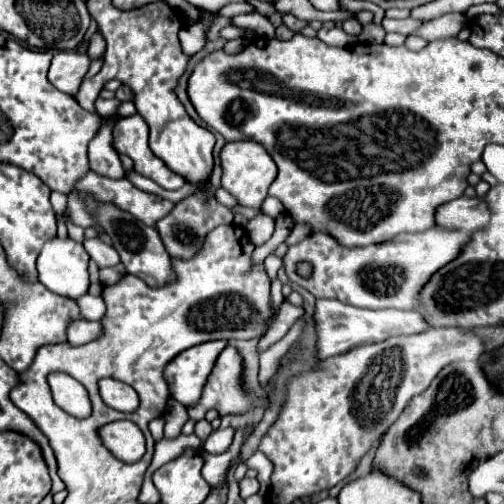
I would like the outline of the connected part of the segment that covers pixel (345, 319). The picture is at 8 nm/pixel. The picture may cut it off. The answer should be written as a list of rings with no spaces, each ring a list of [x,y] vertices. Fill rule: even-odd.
[[[318,299],[316,301],[316,325],[318,325],[318,357],[326,359],[332,355],[340,355],[360,345],[380,343],[384,339],[396,335],[416,335],[430,329],[430,323],[424,319],[420,311],[400,311],[400,309],[360,309],[334,299]]]

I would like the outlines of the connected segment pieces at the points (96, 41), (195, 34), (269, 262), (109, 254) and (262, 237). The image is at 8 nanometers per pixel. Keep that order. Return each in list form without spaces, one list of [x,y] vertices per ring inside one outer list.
[[[96,31],[96,33],[92,35],[90,43],[88,43],[88,57],[90,57],[90,59],[98,59],[98,57],[104,55],[104,49],[106,49],[106,41],[104,41],[102,33]]]
[[[200,23],[200,27],[182,27],[178,37],[180,37],[184,53],[192,55],[192,53],[196,53],[196,51],[200,51],[204,47],[206,27],[204,27],[204,23]]]
[[[268,255],[264,263],[266,263],[266,271],[268,271],[270,279],[276,279],[276,273],[278,273],[278,269],[284,265],[284,259],[278,257],[278,255]]]
[[[100,237],[94,239],[86,239],[84,241],[84,249],[88,251],[88,255],[98,263],[98,267],[114,267],[120,263],[118,253],[114,251],[114,247],[106,245]]]
[[[258,215],[258,217],[250,219],[250,223],[246,227],[246,233],[254,243],[264,245],[274,233],[274,219],[266,217],[266,215]]]

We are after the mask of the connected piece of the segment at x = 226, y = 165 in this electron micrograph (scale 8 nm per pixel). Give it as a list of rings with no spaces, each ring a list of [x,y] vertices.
[[[232,141],[226,143],[220,151],[220,159],[222,159],[222,187],[226,191],[230,191],[238,203],[242,207],[254,207],[258,209],[262,205],[262,201],[268,195],[268,187],[272,185],[272,181],[276,179],[276,163],[274,159],[268,155],[268,151],[264,151],[264,147],[260,147],[260,143],[256,141]]]

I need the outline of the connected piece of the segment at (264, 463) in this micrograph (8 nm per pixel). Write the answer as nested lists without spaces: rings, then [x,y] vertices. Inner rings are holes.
[[[256,451],[256,453],[246,461],[246,465],[258,471],[257,479],[260,483],[258,494],[264,497],[271,486],[271,475],[274,469],[273,464],[268,461],[268,457],[264,457],[260,451]]]

